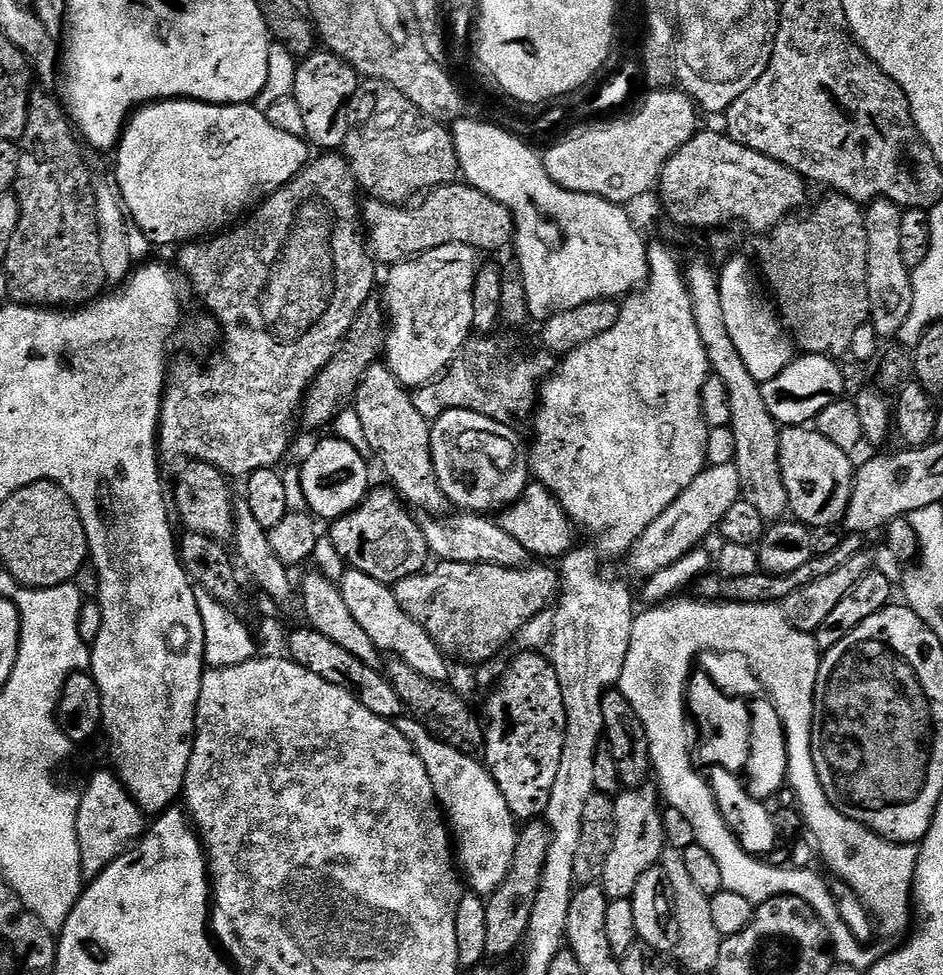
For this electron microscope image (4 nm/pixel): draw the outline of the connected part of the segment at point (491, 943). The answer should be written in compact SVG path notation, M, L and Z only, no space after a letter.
M528 822L523 825L512 870L503 886L486 900L488 906L486 936L489 957L508 956L520 943L520 947L525 943L534 908L538 902L538 894L548 862L548 851L552 846L552 837L551 827L547 823Z

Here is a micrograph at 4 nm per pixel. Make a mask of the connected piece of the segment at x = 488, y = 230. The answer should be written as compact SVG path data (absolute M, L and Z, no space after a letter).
M467 182L433 188L415 206L383 204L381 200L369 199L363 205L362 216L370 233L371 251L381 265L387 266L403 264L438 246L451 244L470 246L480 254L500 252L516 239L517 221L511 210Z

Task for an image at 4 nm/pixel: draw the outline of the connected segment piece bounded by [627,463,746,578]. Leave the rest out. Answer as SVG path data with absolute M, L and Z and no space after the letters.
M735 463L713 464L705 475L693 482L672 505L659 516L627 557L628 564L641 578L649 578L673 566L683 556L701 547L711 532L719 529L722 518L745 495L744 478Z

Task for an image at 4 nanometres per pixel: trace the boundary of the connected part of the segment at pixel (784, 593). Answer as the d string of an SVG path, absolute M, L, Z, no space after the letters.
M860 534L845 535L838 550L832 554L817 556L816 559L806 562L806 566L802 566L802 570L794 570L794 574L770 574L761 570L746 578L729 576L727 579L720 574L715 574L716 576L705 574L698 581L701 592L699 595L705 601L716 602L723 597L720 595L728 588L727 599L734 604L780 604L781 602L788 602L791 601L795 592L802 590L802 586L810 586L810 582L818 582L822 578L834 574L834 570L838 570L838 566L846 566L846 562L850 562L850 558L854 558L859 552L865 551L864 540L865 537Z

